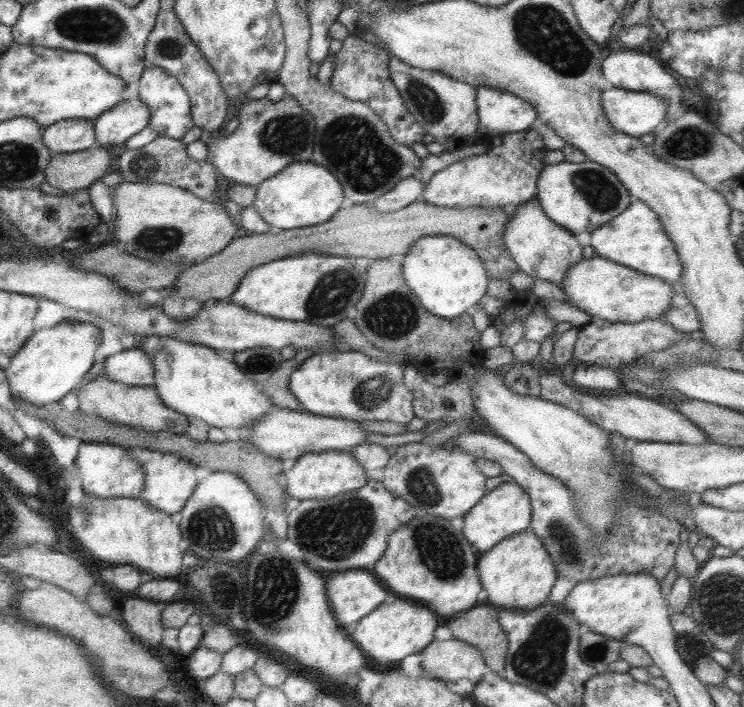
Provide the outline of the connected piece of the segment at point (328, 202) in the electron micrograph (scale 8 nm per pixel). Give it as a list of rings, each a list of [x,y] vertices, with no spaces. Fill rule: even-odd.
[[[298,162],[261,182],[256,187],[252,206],[266,224],[281,231],[303,229],[328,222],[340,208],[343,198],[343,186],[332,176],[332,172],[318,164]]]

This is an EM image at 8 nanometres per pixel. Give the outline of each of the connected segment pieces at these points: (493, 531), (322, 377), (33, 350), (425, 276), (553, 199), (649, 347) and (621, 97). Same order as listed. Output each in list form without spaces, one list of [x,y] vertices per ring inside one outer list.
[[[514,480],[500,484],[492,492],[480,499],[464,516],[463,535],[466,541],[476,550],[486,553],[492,547],[498,545],[502,540],[511,538],[519,532],[524,532],[531,525],[531,508],[528,494],[515,484]]]
[[[356,350],[320,352],[311,356],[290,375],[289,387],[304,411],[320,416],[354,421],[395,422],[396,424],[408,424],[415,417],[411,390],[408,390],[403,382],[403,367],[395,363],[380,362]]]
[[[83,321],[59,322],[56,326],[32,332],[18,352],[10,356],[7,367],[3,369],[11,396],[34,406],[45,407],[58,402],[86,380],[100,343],[100,327]]]
[[[444,235],[423,236],[410,245],[402,261],[402,277],[420,304],[435,317],[455,319],[464,314],[486,295],[489,274],[476,251],[456,237]]]
[[[588,160],[545,165],[537,182],[536,198],[550,220],[575,235],[591,233],[624,212],[630,204],[630,194],[618,177],[610,174],[605,166]]]
[[[648,317],[635,323],[608,322],[592,318],[587,325],[579,329],[573,357],[578,362],[616,369],[621,366],[621,363],[632,362],[646,353],[658,352],[671,347],[675,342],[680,341],[684,335],[686,333],[676,330],[662,318]]]
[[[612,87],[603,90],[600,104],[612,129],[634,138],[654,132],[667,115],[667,102],[649,92]]]

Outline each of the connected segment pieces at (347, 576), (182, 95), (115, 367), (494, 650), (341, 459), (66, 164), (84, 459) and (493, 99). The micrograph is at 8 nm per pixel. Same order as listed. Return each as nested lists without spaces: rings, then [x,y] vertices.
[[[364,570],[340,572],[326,580],[325,585],[334,618],[347,631],[388,596],[380,582]]]
[[[146,65],[138,80],[138,96],[151,112],[149,128],[156,131],[156,135],[181,140],[188,131],[195,127],[191,117],[191,98],[179,83],[179,80],[167,74],[162,68]]]
[[[137,345],[108,356],[103,364],[103,374],[112,381],[128,386],[153,386],[154,369],[147,354]]]
[[[484,603],[443,622],[452,632],[454,639],[475,646],[482,653],[486,666],[494,672],[505,669],[508,646],[498,614],[497,607]]]
[[[350,451],[304,453],[292,468],[283,474],[288,495],[298,501],[320,500],[358,490],[368,482],[368,476]]]
[[[103,147],[51,155],[44,171],[46,182],[67,192],[87,189],[110,170],[112,158]]]
[[[103,441],[83,442],[75,460],[75,468],[78,472],[76,479],[90,497],[140,499],[144,496],[144,471],[126,447]]]
[[[477,87],[478,137],[518,133],[537,123],[533,106],[506,91]]]

